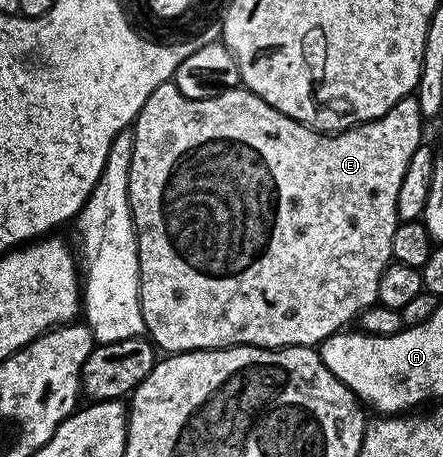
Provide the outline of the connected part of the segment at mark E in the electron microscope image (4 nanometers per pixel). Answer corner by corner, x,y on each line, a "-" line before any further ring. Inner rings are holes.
170,81
159,85
137,114
131,128
133,152
131,153
131,177
129,178
129,204
133,224
137,230
137,252
141,274
141,308
145,322
145,335
162,352
207,351
218,347
311,347
316,348
349,323
361,312
377,303
381,274
389,266
391,237
399,222
397,202
399,185
403,185
403,173
411,165
415,149
422,146
421,110
415,97
398,101
383,117
370,123
346,126
338,135
324,131
312,131
307,125
279,113
267,101
253,91
238,85
220,95
208,99
188,99
179,93
177,84

